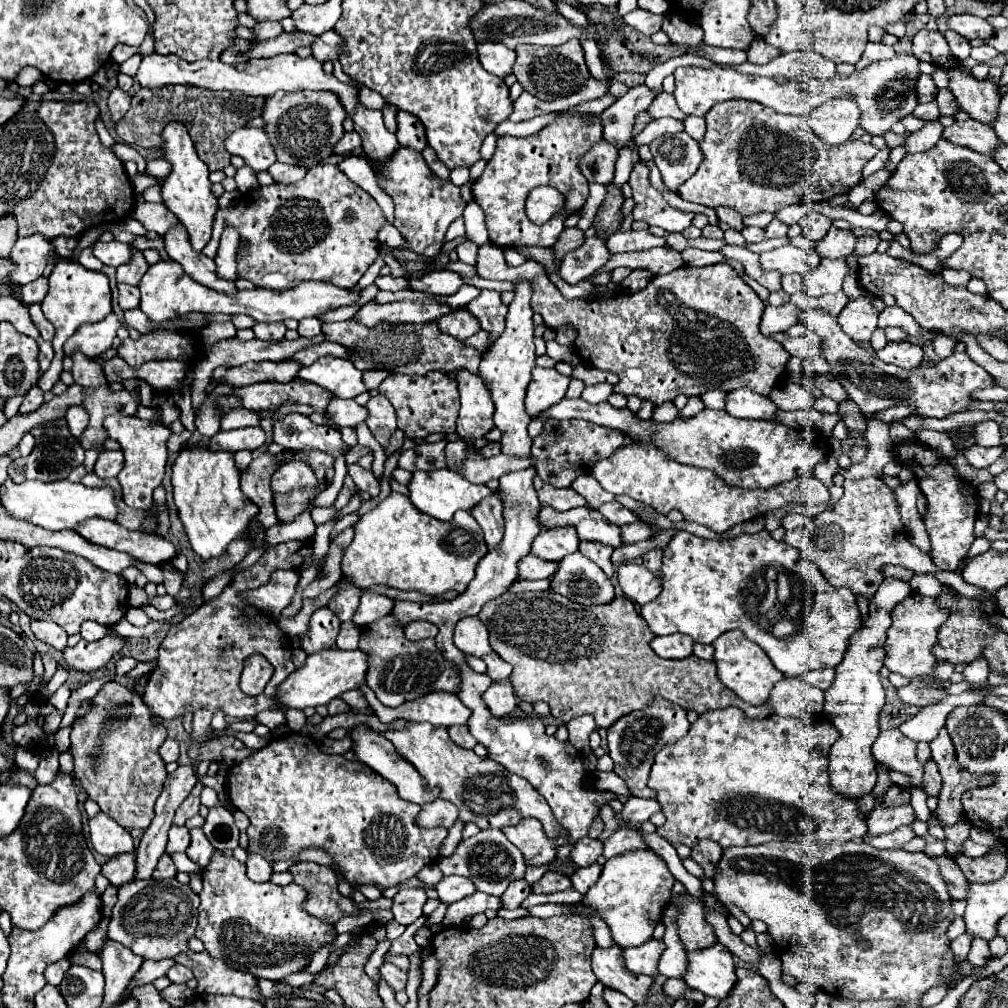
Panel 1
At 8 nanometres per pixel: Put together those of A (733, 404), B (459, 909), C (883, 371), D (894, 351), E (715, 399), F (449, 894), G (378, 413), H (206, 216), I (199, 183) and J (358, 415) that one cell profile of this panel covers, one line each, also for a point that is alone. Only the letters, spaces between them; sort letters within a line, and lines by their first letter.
A
B
C
D
E
F
G
H I
J

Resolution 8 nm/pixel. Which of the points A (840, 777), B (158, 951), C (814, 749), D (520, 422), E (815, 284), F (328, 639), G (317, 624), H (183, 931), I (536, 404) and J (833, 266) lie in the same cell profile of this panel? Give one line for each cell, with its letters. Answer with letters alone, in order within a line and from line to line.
A
B H
C
D
E J
F G
I

